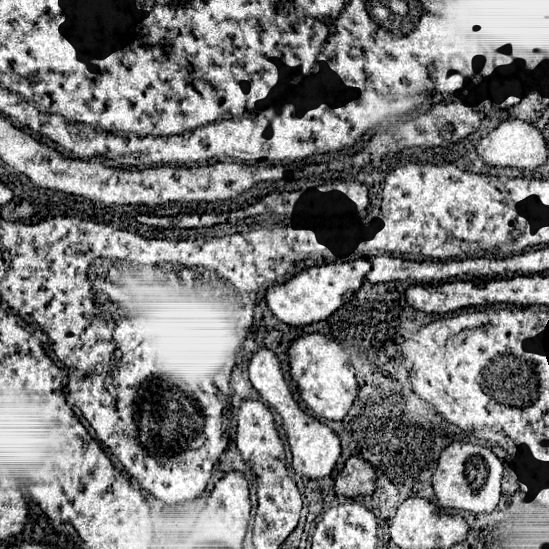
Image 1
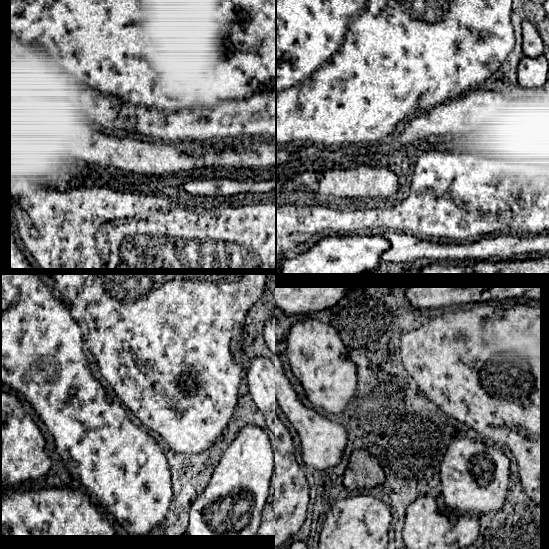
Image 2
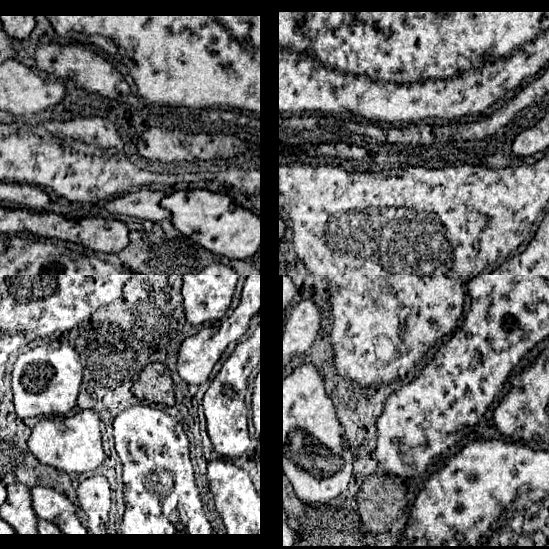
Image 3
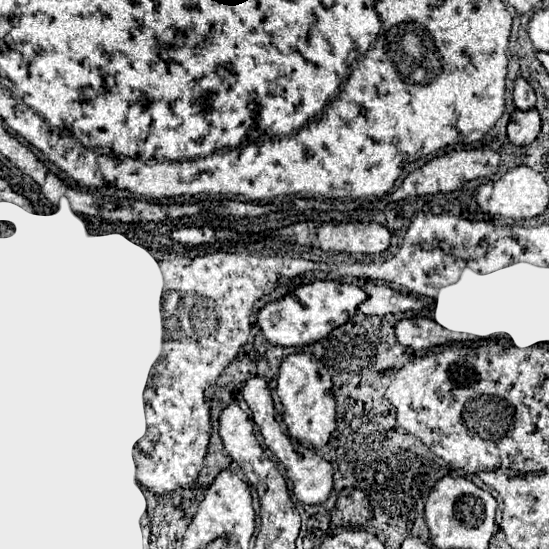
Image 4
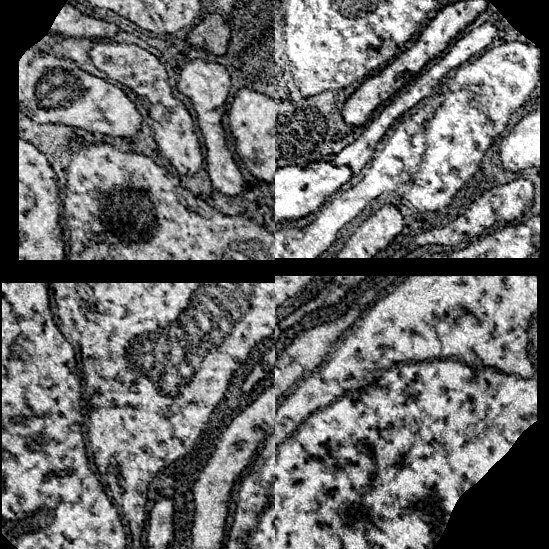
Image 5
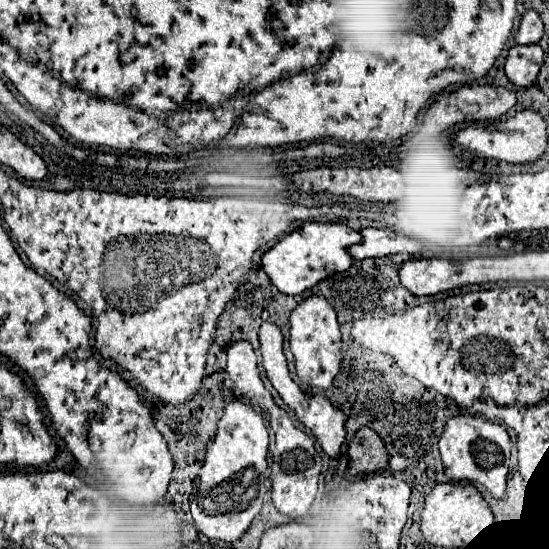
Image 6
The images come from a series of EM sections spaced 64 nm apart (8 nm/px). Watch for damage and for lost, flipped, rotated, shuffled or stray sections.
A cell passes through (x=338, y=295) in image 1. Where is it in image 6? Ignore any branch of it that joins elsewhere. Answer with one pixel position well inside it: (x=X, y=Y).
(x=298, y=261)

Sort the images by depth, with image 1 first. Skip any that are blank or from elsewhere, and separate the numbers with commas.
1, 5, 2, 4, 3, 6

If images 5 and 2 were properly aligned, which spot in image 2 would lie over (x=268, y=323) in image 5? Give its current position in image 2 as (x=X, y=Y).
(x=244, y=216)

